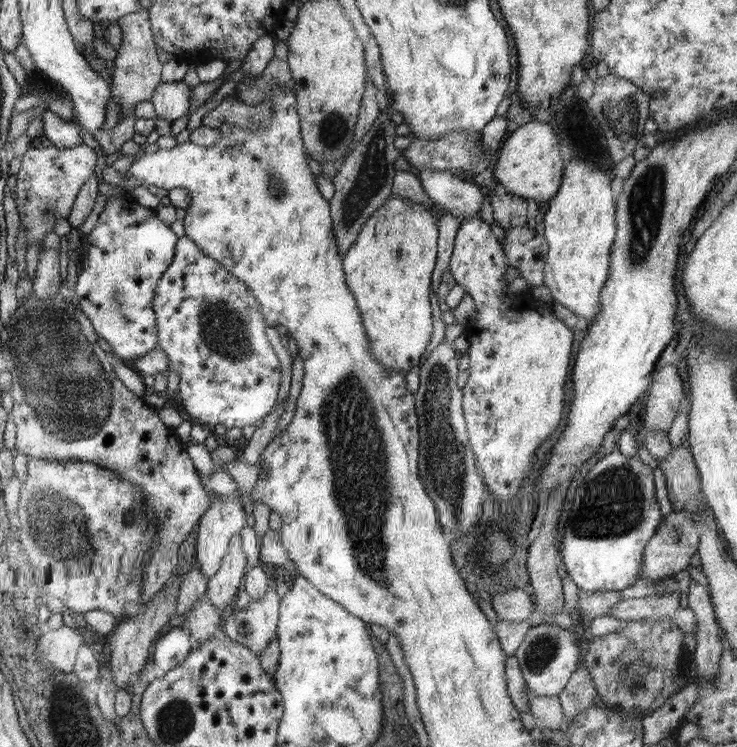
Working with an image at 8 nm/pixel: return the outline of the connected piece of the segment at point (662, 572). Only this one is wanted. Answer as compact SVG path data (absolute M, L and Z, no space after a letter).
M671 512L661 522L660 528L654 534L644 552L644 565L641 566L641 578L658 580L665 576L674 576L680 570L690 564L690 558L694 556L699 547L699 537L696 531L695 514L691 512Z

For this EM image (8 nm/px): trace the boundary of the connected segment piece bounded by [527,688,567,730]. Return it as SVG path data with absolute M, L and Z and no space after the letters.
M527 688L527 693L530 699L530 714L536 718L539 730L551 728L551 730L561 730L564 726L564 712L560 706L560 701L557 696L542 697L532 694Z

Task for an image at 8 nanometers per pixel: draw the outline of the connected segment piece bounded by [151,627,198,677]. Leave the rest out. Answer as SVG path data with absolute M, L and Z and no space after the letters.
M186 627L169 628L160 634L153 645L154 653L151 654L158 666L158 676L164 677L164 674L180 666L196 646L198 644Z

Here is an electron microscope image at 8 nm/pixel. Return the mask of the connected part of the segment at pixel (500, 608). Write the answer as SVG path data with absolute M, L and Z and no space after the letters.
M508 589L497 592L491 598L491 604L499 618L511 622L524 622L528 620L536 609L531 594L522 589Z

